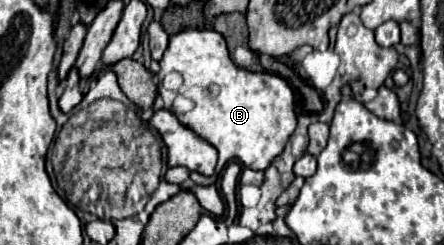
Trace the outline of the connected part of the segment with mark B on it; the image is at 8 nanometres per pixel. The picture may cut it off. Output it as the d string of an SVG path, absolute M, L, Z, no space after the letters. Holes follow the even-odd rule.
M186 29L170 37L170 45L160 61L158 79L164 79L164 75L172 71L182 73L184 85L176 93L164 89L160 81L158 89L160 97L164 99L164 109L172 107L176 95L190 97L196 107L184 115L178 115L180 123L192 129L198 137L202 137L218 151L218 165L214 177L202 177L200 173L192 173L190 179L196 185L208 187L216 183L216 177L230 161L238 161L254 171L266 171L270 163L278 155L282 155L288 137L296 129L294 91L286 79L272 73L252 73L236 67L228 55L224 37L212 29ZM212 83L220 87L220 93L216 97L210 97L208 87Z

